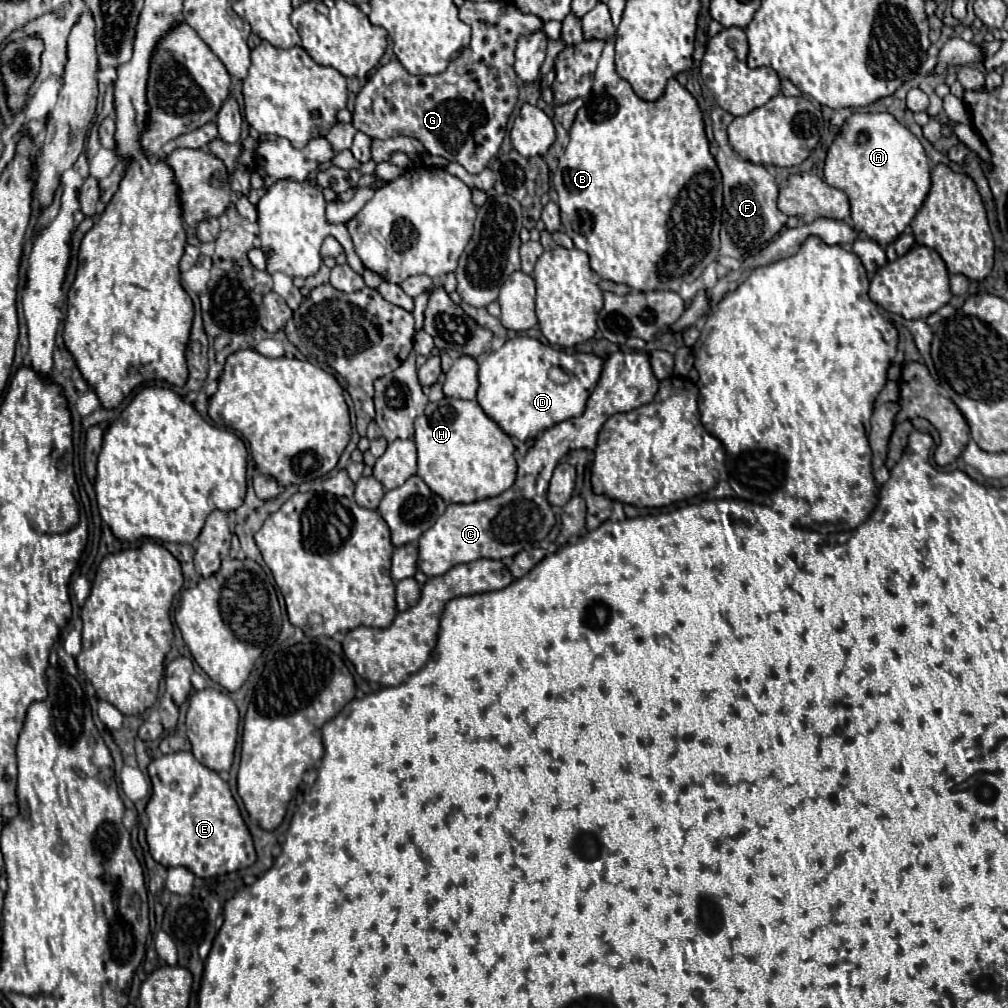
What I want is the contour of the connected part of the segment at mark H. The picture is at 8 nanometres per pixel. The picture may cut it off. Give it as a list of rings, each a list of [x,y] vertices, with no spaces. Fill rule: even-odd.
[[[442,398],[438,402],[430,402],[422,416],[414,420],[414,442],[418,448],[418,476],[426,482],[426,486],[438,494],[446,504],[472,504],[478,500],[494,498],[508,490],[516,480],[516,458],[514,444],[502,428],[490,420],[476,400],[458,400],[458,398]]]

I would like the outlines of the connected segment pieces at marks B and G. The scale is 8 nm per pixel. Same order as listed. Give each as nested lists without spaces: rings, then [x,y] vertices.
[[[672,78],[668,82],[664,96],[654,100],[654,102],[646,102],[646,100],[638,98],[626,80],[620,80],[616,86],[606,88],[600,94],[592,94],[576,114],[576,120],[574,120],[572,130],[570,130],[570,142],[564,150],[564,156],[558,162],[558,170],[552,176],[552,184],[558,192],[558,206],[560,206],[564,232],[572,238],[572,242],[578,250],[582,250],[590,256],[590,268],[602,280],[628,284],[630,288],[634,288],[638,292],[652,292],[652,290],[678,292],[684,282],[688,282],[688,284],[694,282],[704,272],[704,268],[718,258],[718,248],[720,248],[718,232],[720,232],[720,216],[722,216],[720,170],[718,170],[714,156],[710,154],[710,148],[708,148],[708,140],[704,134],[704,122],[702,122],[698,102],[694,100],[694,96],[684,86],[678,84],[676,78]]]
[[[464,2],[460,8],[460,20],[472,28],[472,40],[462,54],[450,62],[450,66],[436,76],[412,76],[398,60],[380,66],[368,84],[358,92],[354,102],[352,124],[356,130],[370,138],[412,136],[424,142],[424,148],[432,156],[442,156],[448,162],[462,164],[470,174],[478,174],[486,168],[488,160],[500,150],[506,134],[508,118],[518,100],[518,82],[514,70],[514,48],[522,34],[530,34],[542,28],[542,20],[534,14],[520,12],[512,2]]]

